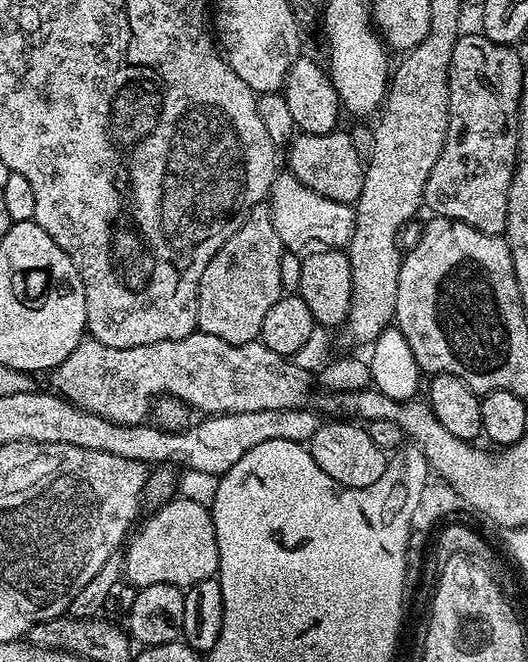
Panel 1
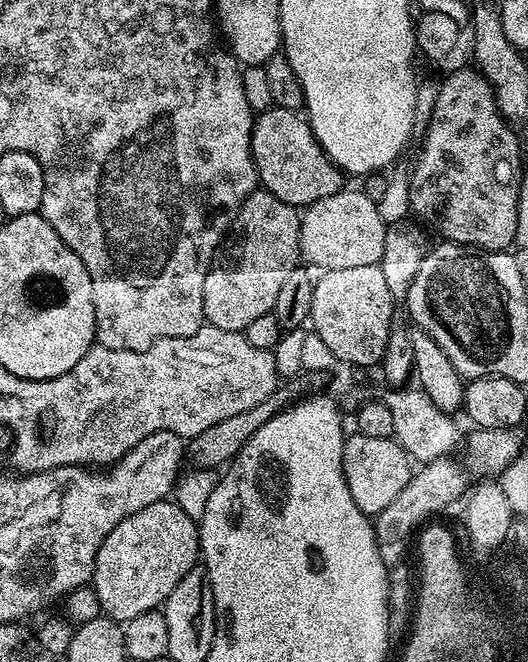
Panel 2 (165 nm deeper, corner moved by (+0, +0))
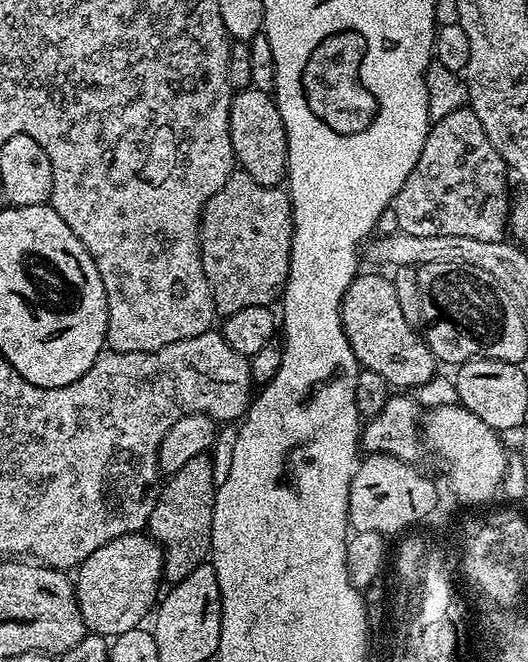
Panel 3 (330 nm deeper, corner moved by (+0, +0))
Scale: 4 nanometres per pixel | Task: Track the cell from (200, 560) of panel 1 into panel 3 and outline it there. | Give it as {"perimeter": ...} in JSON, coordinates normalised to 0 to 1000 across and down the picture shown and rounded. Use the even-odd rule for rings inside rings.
{"perimeter":[[[248,804],[201,819],[201,825],[186,825],[140,864],[144,908],[161,950],[178,959],[218,964],[239,958],[239,952],[267,947],[305,899],[309,876],[311,829],[286,808]]]}

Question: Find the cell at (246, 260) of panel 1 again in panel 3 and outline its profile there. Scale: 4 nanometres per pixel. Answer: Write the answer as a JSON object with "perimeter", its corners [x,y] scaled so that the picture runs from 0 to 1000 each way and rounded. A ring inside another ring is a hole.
{"perimeter":[[[458,257],[441,258],[439,266],[428,269],[420,287],[413,287],[413,293],[396,299],[386,313],[386,320],[379,326],[379,388],[383,390],[383,408],[390,414],[390,426],[398,432],[402,464],[419,479],[443,474],[464,462],[515,462],[521,461],[521,453],[525,458],[532,452],[538,432],[545,427],[545,409],[549,408],[549,390],[553,388],[553,347],[553,298],[545,295],[536,282],[513,284],[481,275],[481,269],[473,269],[473,263],[466,263]]]}

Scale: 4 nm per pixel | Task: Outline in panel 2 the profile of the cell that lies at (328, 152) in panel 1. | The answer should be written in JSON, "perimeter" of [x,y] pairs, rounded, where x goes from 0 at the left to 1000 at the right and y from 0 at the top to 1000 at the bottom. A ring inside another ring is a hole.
{"perimeter":[[[511,162],[477,183],[477,237],[498,289],[564,317],[653,282],[655,266],[610,227],[568,169]]]}

